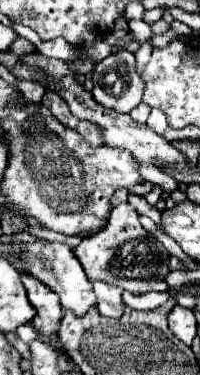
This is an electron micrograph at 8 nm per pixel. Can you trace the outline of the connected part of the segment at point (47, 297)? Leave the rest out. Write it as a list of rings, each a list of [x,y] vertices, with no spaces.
[[[22,275],[22,283],[28,291],[32,307],[36,309],[32,327],[42,337],[52,335],[58,329],[58,319],[62,319],[62,307],[58,295],[54,295],[54,291],[50,291],[46,285],[38,283],[38,279],[30,279],[30,275]]]

